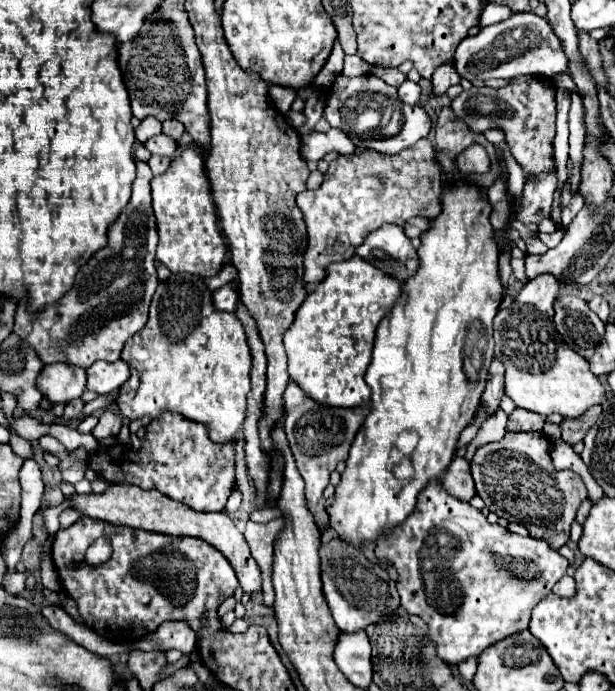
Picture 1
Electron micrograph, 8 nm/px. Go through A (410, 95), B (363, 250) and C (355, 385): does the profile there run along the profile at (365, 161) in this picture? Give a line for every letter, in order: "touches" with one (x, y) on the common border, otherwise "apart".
A: apart
B: touches (376, 229)
C: touches (332, 263)

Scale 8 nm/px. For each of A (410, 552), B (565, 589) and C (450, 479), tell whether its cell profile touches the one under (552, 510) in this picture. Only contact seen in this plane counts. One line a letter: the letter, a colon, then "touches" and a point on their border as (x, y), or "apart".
A: touches (544, 540)
B: apart
C: touches (472, 478)

